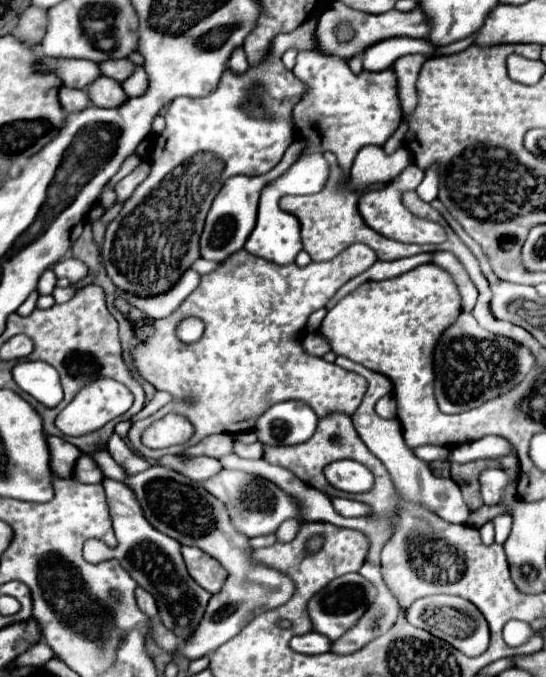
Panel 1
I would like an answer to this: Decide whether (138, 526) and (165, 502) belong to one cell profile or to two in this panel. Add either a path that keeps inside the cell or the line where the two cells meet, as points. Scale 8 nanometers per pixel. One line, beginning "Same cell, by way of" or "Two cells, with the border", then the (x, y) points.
Two cells, with the border (106, 477), (126, 484), (135, 492), (145, 518), (159, 532), (174, 538), (182, 546)

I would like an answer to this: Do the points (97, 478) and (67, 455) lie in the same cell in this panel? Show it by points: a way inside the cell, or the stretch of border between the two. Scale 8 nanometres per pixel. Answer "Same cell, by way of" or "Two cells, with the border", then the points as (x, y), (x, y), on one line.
Two cells, with the border (73, 479), (75, 464), (78, 463), (78, 459), (84, 453)

